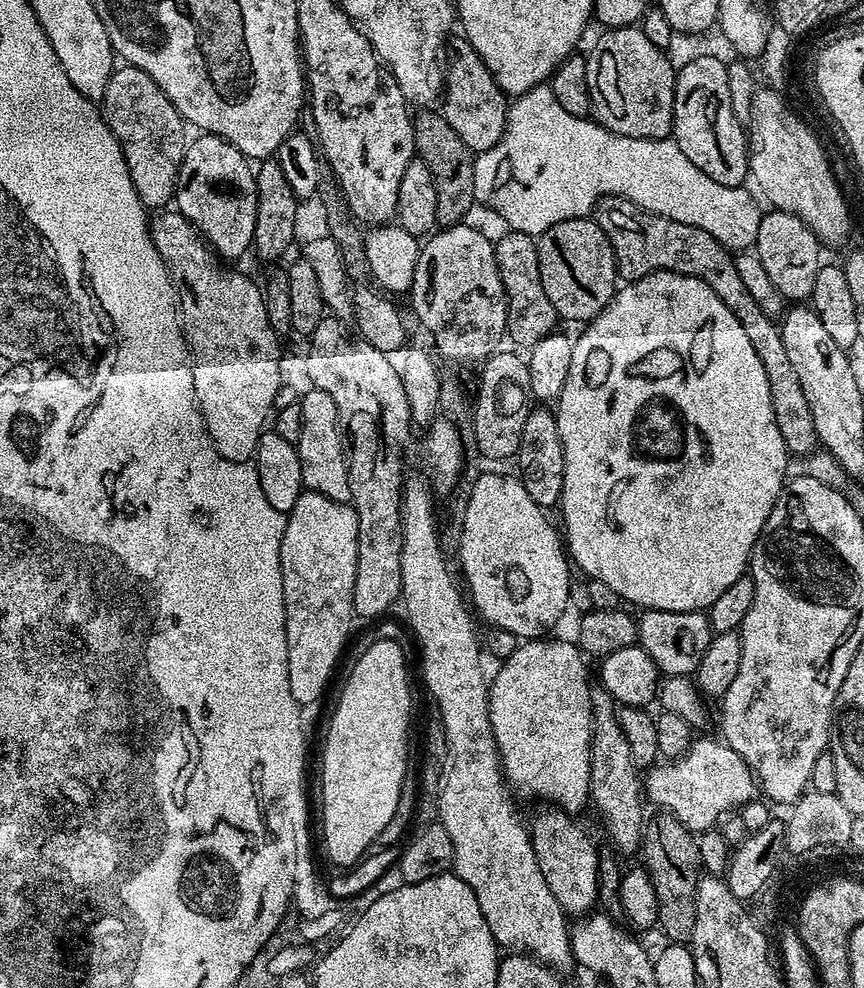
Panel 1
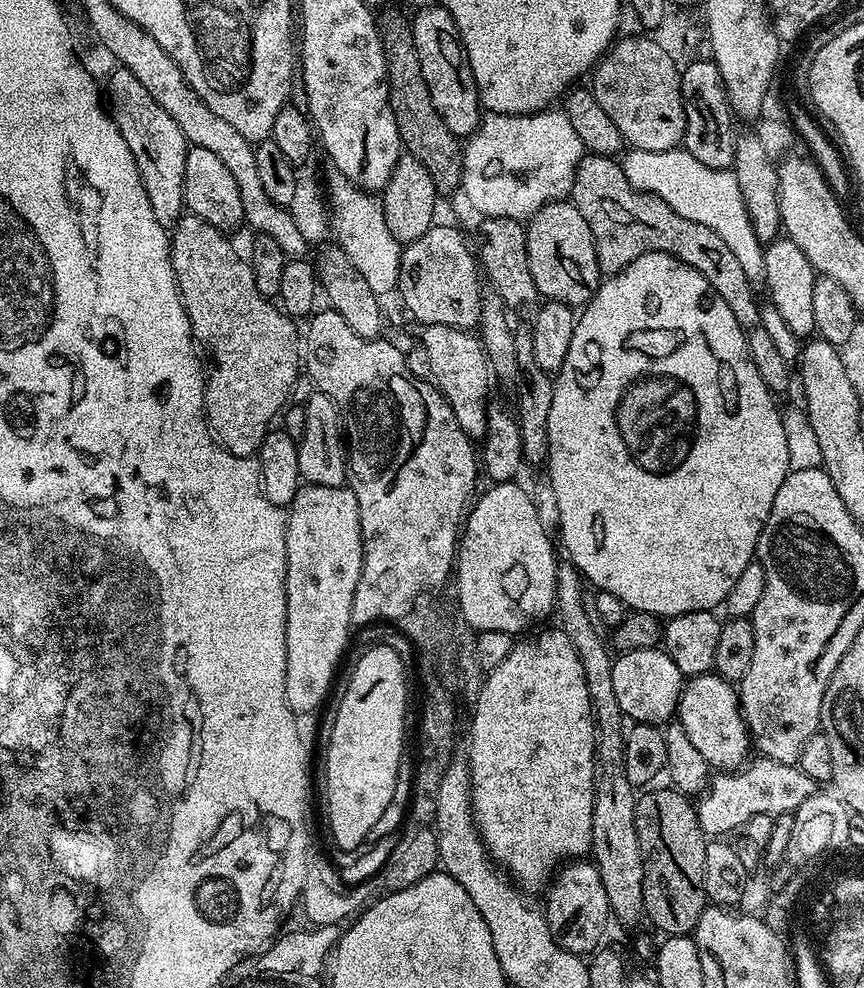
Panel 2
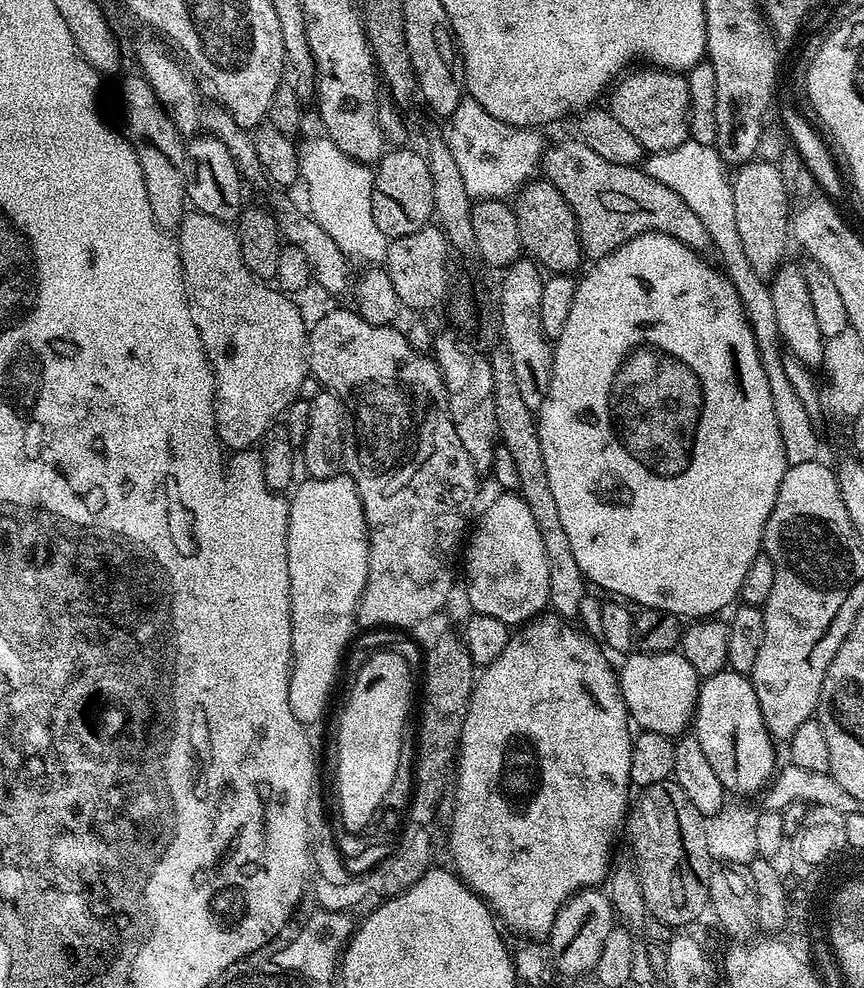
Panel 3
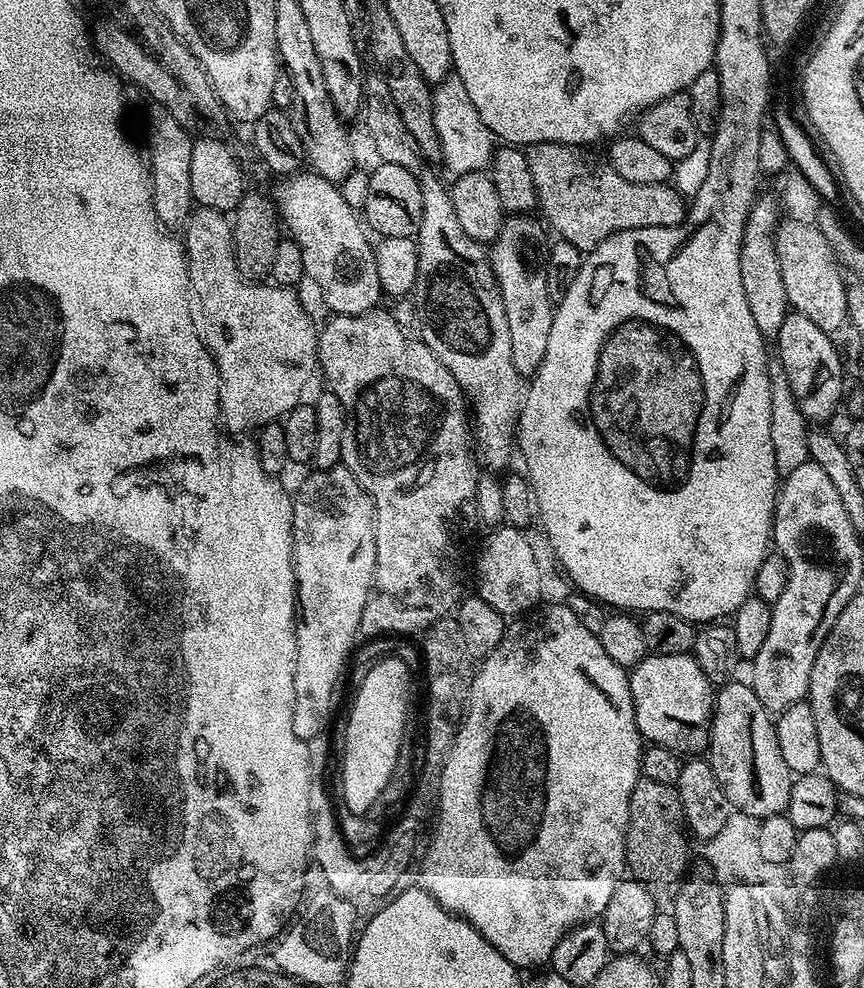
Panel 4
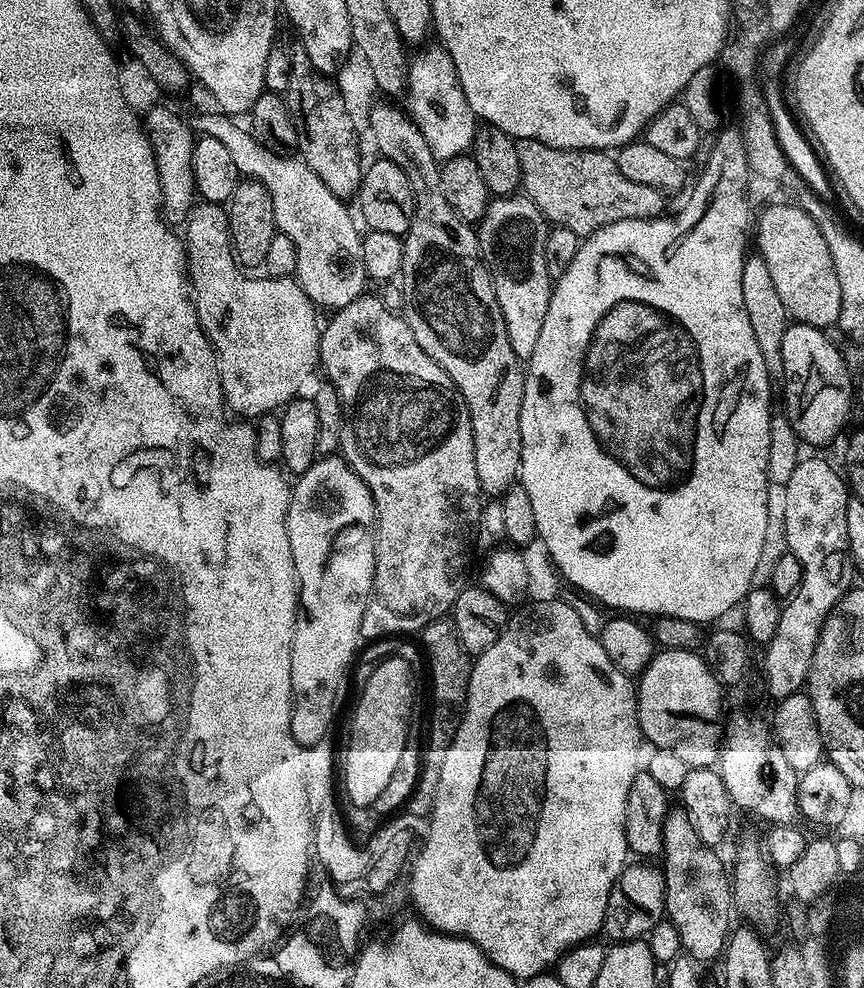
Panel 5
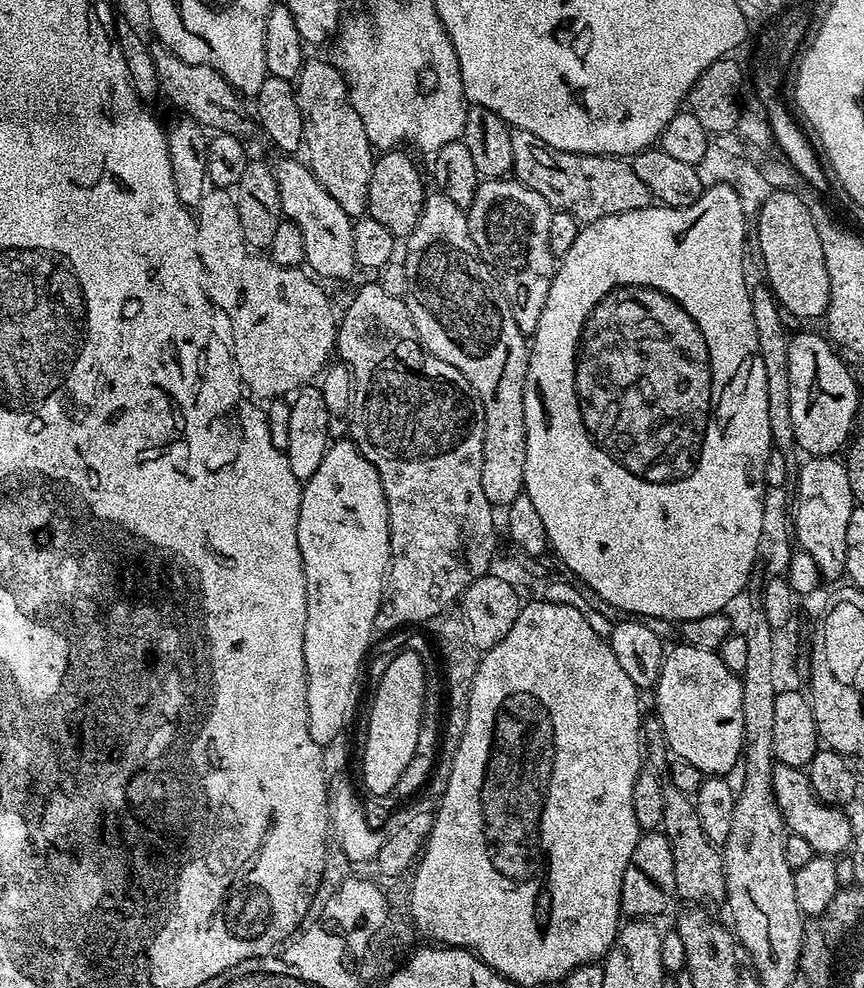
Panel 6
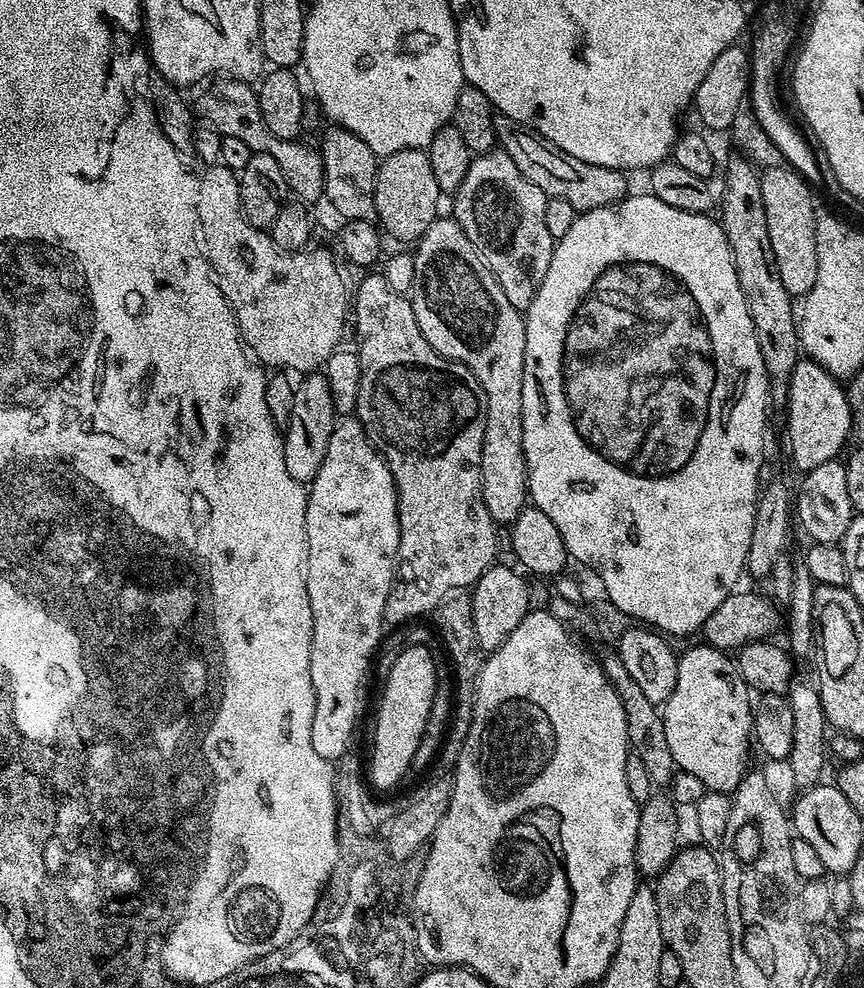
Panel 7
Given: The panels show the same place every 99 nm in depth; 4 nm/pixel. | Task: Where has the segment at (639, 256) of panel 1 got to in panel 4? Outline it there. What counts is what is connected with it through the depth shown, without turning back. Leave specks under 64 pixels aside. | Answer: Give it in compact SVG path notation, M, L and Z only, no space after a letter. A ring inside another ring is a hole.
M554 141L538 142L526 148L539 211L544 211L559 239L587 254L615 232L669 228L684 222L686 200L671 183L628 182L603 159L595 160L588 151L587 147L578 144Z

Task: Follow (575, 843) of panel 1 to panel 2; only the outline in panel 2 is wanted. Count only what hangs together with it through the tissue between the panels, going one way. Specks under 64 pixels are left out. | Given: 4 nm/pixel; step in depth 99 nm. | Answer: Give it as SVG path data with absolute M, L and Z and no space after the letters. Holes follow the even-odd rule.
M584 858L577 859L561 867L555 873L554 880L555 883L547 889L548 908L546 907L552 937L567 952L591 953L601 943L599 940L604 936L604 927L610 924L606 886L602 886L595 863Z

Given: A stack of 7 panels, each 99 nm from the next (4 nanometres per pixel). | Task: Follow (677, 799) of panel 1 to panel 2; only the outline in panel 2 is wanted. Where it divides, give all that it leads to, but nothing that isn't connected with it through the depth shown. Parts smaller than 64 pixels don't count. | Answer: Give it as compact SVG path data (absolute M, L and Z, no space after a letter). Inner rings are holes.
M758 756L740 769L717 773L697 799L697 816L705 835L726 836L730 830L741 829L757 814L775 818L782 813L795 812L817 790L816 780L810 778L797 765Z

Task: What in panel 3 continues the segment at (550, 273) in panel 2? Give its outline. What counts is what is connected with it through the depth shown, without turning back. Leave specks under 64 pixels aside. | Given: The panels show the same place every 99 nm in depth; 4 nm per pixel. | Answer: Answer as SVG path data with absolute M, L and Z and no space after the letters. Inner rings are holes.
M533 178L516 193L514 197L514 211L516 213L518 230L520 231L520 243L523 251L531 259L535 260L541 269L547 270L549 273L575 273L575 268L579 266L580 260L582 261L580 227L576 225L576 216L570 210L566 198L562 198L559 190L546 178Z

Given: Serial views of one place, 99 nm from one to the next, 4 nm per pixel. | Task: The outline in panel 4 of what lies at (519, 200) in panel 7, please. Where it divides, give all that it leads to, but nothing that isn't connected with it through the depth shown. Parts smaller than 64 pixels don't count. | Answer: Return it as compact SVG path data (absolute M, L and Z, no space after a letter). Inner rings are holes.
M528 214L509 215L498 238L490 245L492 272L502 294L506 326L510 326L510 358L514 358L514 370L526 378L535 376L538 366L542 366L542 358L546 358L546 341L550 338L554 311L554 301L547 293L546 256L542 250L540 253L544 232L532 218Z

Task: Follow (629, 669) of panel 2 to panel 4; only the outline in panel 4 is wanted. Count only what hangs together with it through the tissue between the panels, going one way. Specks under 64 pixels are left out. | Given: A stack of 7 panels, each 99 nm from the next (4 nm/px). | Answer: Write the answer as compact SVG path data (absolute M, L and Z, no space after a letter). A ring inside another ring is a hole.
M648 654L630 672L630 690L636 711L636 725L641 737L649 745L657 748L668 748L671 752L685 754L700 754L710 743L712 727L712 705L714 703L714 685L702 674L695 655L666 654L654 656Z

